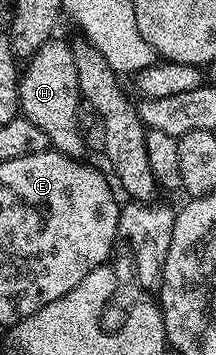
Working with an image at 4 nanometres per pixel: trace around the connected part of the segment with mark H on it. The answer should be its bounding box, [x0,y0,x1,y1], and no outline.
[19,37,88,160]

